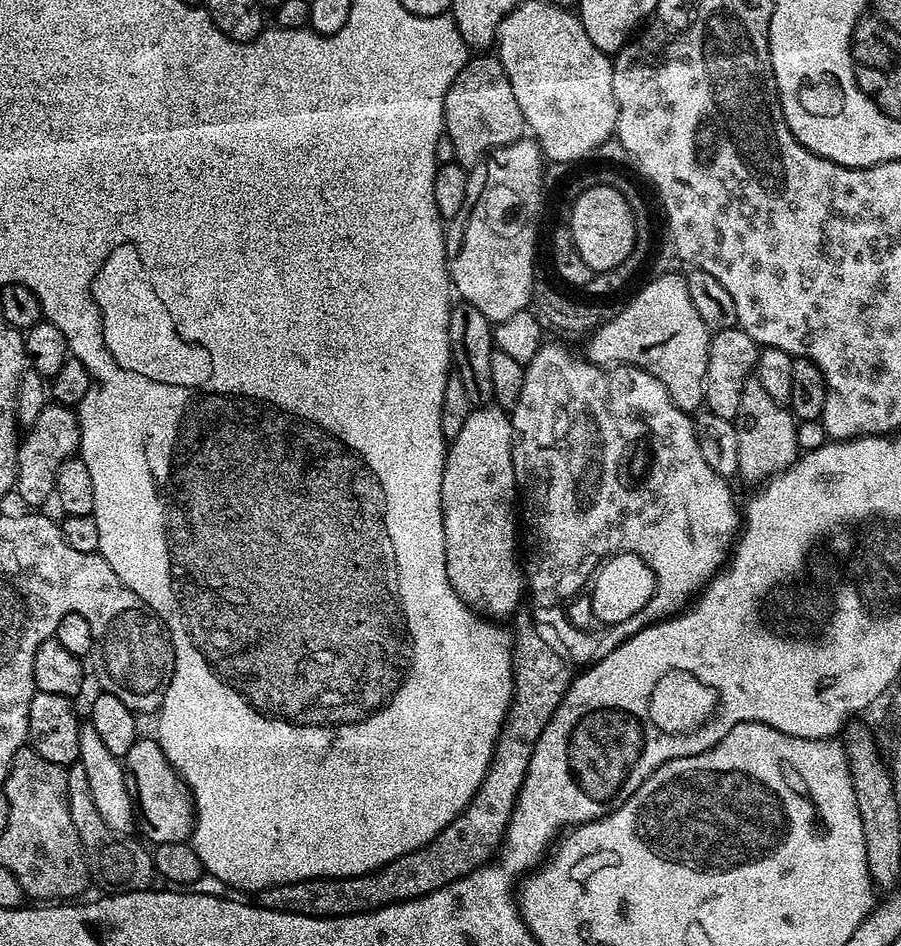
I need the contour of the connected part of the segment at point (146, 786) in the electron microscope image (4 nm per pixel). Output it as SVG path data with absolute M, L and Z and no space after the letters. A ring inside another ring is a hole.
M137 738L134 746L130 746L126 757L126 775L134 797L135 827L138 832L140 828L139 835L152 846L162 842L187 841L191 837L192 827L196 825L196 807L192 801L192 792L174 770L174 766L170 766L155 738Z

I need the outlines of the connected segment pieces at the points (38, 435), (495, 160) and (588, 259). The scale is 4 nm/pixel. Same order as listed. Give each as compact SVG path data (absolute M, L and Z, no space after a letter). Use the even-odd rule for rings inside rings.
M49 402L42 410L42 414L38 414L38 418L34 422L34 426L28 428L19 441L16 449L16 486L15 495L20 495L20 500L25 504L25 509L40 510L47 500L53 499L56 490L56 471L58 466L62 466L62 462L73 459L77 455L80 447L80 417L75 411L61 404Z
M521 138L489 152L470 169L466 186L466 202L446 228L448 279L463 303L482 310L493 325L510 314L525 311L533 303L532 285L536 273L536 219L540 216L540 195L544 192L546 161L539 144L532 138Z
M596 185L578 193L576 199L571 201L570 208L572 241L578 254L582 254L582 262L586 262L593 273L608 271L626 261L634 250L635 216L618 190L610 185Z

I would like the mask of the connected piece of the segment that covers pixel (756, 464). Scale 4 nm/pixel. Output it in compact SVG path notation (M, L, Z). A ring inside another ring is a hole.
M749 378L746 386L742 386L742 399L738 402L734 423L738 434L739 479L759 485L771 480L779 472L785 472L798 458L797 421L783 403L766 394L755 378Z

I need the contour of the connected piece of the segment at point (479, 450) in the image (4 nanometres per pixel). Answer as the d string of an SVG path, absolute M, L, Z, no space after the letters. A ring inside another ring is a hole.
M495 403L476 406L471 409L469 417L463 423L462 430L448 446L448 456L444 460L442 470L442 518L444 519L444 533L446 534L446 574L450 578L450 586L458 594L466 606L485 618L511 617L521 607L520 595L526 592L526 576L522 571L522 560L518 555L518 489L516 487L516 475L514 474L514 458L512 457L512 417L503 408L496 407Z

